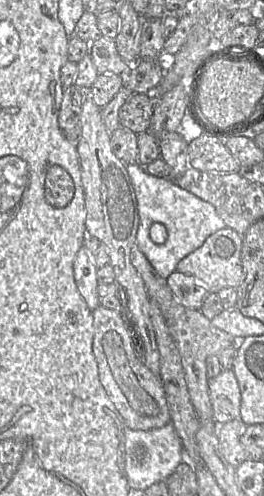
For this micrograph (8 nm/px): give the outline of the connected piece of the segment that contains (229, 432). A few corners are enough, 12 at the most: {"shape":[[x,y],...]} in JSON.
{"shape":[[240,419],[219,425],[220,451],[234,468],[248,459]]}

